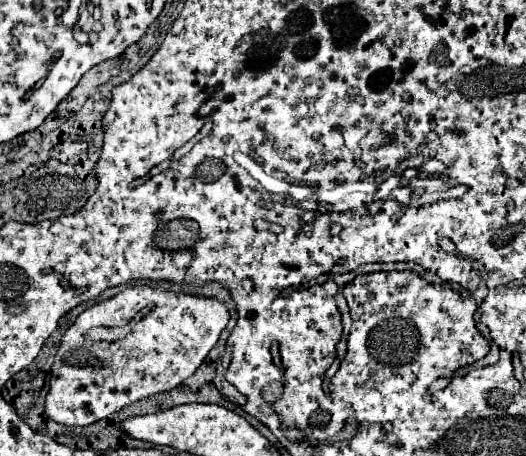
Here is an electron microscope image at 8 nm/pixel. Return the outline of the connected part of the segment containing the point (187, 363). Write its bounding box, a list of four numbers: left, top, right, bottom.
[46,286,230,426]

